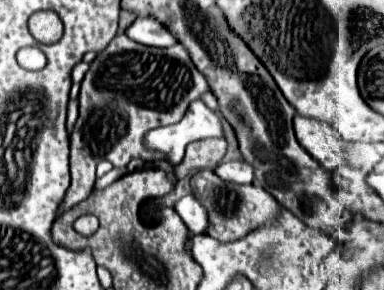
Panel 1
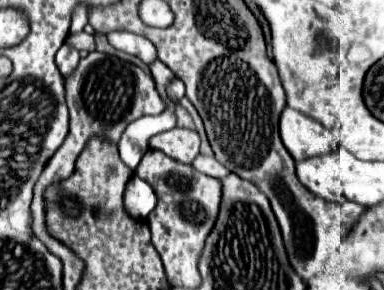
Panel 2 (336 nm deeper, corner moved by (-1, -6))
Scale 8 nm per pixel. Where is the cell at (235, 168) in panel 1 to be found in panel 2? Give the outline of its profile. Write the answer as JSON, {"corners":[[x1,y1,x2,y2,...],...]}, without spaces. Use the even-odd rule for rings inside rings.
{"corners":[[199,154,199,156,193,160,193,168,199,170,199,172,203,172,203,174,207,174,207,176,219,178,219,180,223,180,223,178,229,174,229,170,227,170,221,162,217,162,213,156,201,156,201,154]]}

